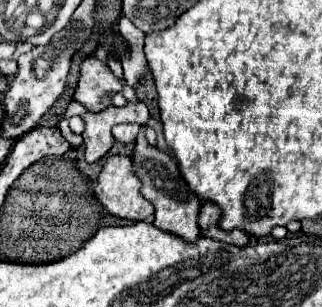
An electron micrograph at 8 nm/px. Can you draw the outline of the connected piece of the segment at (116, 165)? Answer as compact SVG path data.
M110 155L106 159L94 191L102 207L114 217L144 221L154 213L152 203L140 195L140 181L132 173L132 161L126 155Z

